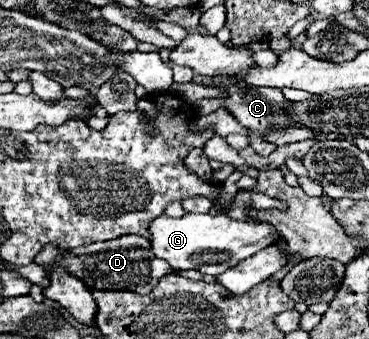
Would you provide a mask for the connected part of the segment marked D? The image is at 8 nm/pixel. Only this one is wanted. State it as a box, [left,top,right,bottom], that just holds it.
[61,235,171,293]

